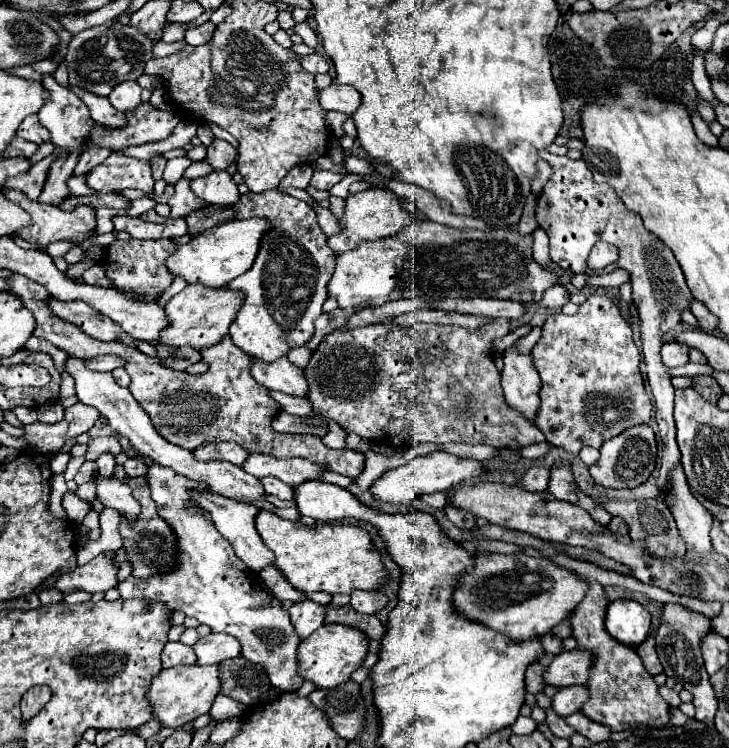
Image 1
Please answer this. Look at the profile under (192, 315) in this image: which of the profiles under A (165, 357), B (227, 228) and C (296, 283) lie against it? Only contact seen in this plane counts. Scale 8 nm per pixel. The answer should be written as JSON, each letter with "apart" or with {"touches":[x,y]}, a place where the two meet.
{"A":{"touches":[179,346]},"B":{"touches":[207,285]},"C":{"touches":[239,308]}}

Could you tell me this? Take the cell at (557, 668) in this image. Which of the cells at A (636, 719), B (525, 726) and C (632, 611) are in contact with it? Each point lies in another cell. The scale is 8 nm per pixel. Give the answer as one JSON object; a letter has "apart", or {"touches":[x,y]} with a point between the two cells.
{"A":{"touches":[592,661]},"B":"apart","C":"apart"}

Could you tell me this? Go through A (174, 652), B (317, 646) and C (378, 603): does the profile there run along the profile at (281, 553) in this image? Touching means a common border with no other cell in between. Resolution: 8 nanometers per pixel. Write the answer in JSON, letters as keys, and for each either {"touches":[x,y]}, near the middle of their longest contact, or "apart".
{"A":"apart","B":"apart","C":{"touches":[363,590]}}

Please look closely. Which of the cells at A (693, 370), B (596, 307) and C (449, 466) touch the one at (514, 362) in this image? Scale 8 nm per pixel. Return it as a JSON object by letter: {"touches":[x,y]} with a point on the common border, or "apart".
{"A":"apart","B":{"touches":[539,388]},"C":"apart"}

